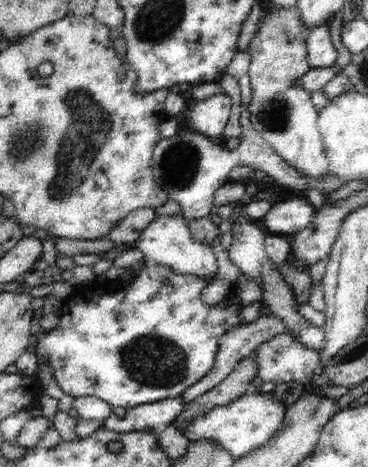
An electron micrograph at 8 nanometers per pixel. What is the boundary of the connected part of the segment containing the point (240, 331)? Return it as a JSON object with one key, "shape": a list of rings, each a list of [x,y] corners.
{"shape":[[[263,315],[253,322],[244,323],[244,325],[236,325],[234,329],[226,331],[219,342],[218,353],[216,353],[216,361],[214,361],[212,369],[210,369],[210,371],[208,371],[208,373],[206,373],[206,375],[198,381],[198,383],[194,383],[192,387],[185,389],[181,393],[181,398],[185,403],[188,401],[196,401],[196,397],[202,397],[206,391],[218,385],[235,368],[235,365],[242,358],[248,357],[262,343],[265,343],[273,338],[282,337],[284,334],[291,335],[291,333],[289,333],[289,329],[283,325],[281,320],[272,315]]]}

